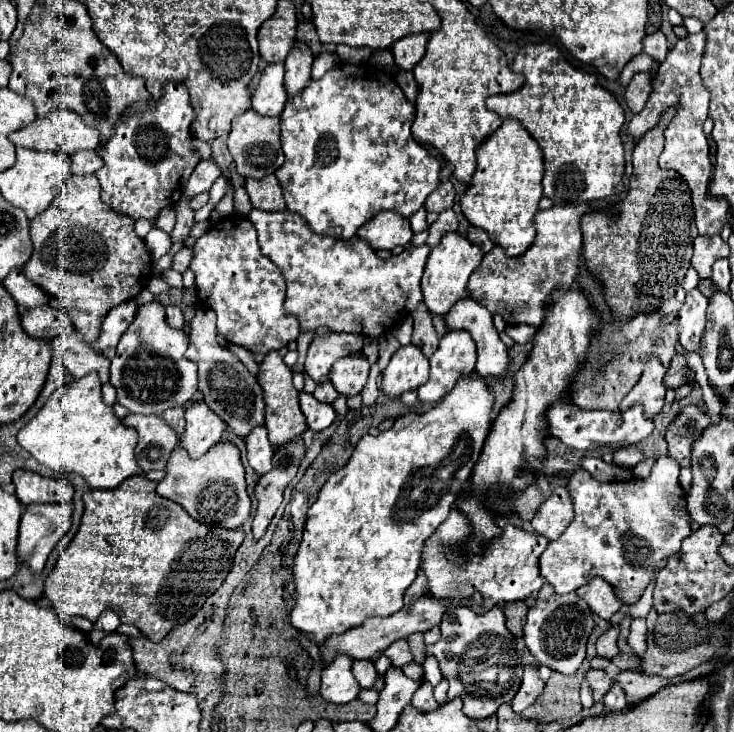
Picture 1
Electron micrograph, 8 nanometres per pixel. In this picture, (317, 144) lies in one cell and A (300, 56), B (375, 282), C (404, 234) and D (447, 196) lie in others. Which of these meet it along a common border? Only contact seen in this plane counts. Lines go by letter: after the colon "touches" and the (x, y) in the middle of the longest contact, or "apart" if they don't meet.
A: touches (301, 89)
B: touches (306, 222)
C: touches (377, 213)
D: touches (431, 192)

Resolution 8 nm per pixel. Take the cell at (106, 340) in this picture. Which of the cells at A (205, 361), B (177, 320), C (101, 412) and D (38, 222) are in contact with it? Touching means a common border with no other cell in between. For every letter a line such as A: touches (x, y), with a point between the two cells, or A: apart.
A: apart
B: apart
C: apart
D: touches (105, 317)

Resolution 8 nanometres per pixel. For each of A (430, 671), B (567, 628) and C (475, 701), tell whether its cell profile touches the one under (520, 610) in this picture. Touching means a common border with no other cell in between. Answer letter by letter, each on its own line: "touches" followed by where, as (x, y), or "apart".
A: apart
B: touches (525, 622)
C: touches (505, 622)

